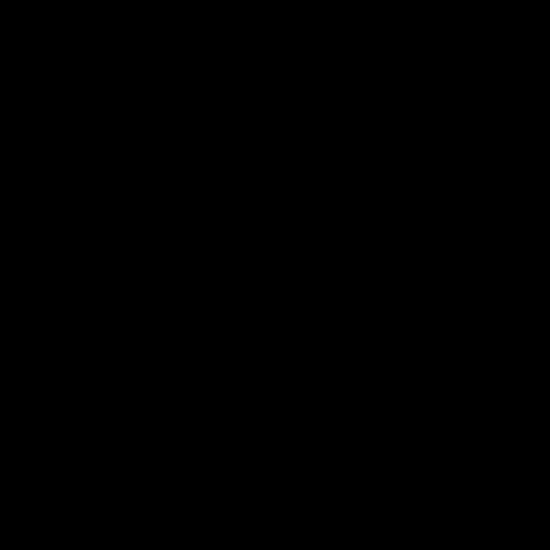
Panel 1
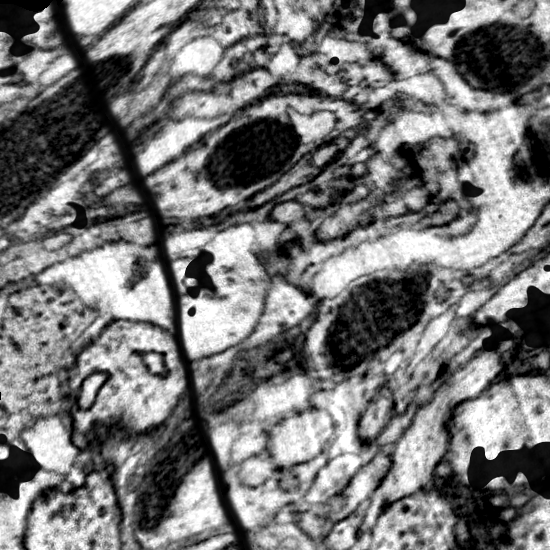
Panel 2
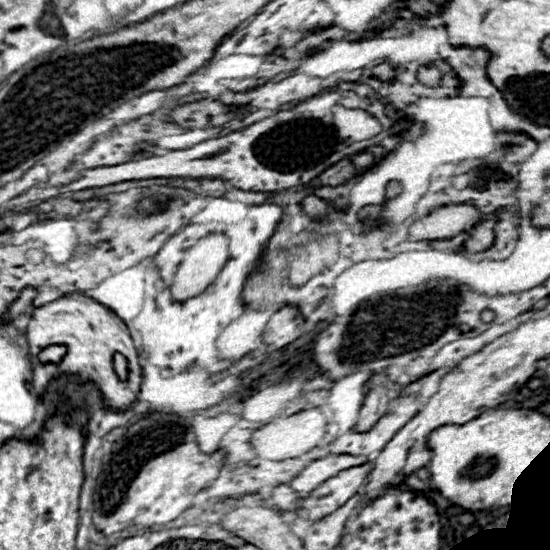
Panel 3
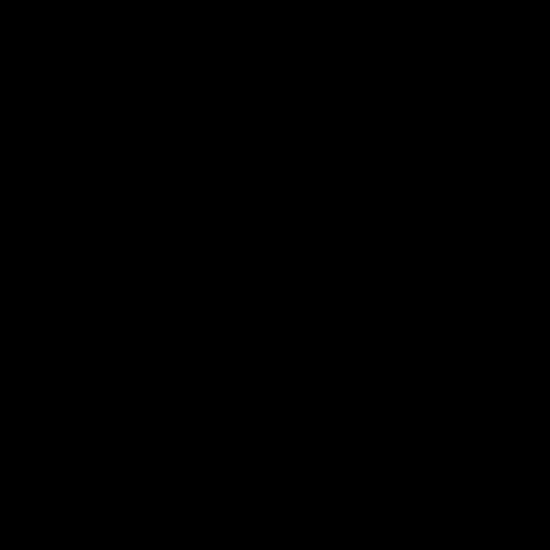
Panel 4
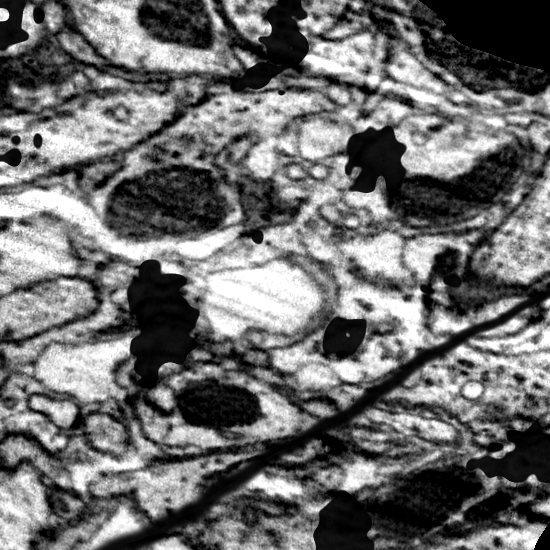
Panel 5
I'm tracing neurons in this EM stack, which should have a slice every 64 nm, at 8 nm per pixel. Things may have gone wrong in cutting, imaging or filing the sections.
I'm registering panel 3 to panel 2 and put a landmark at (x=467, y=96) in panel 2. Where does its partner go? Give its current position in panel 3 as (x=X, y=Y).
(x=507, y=131)

